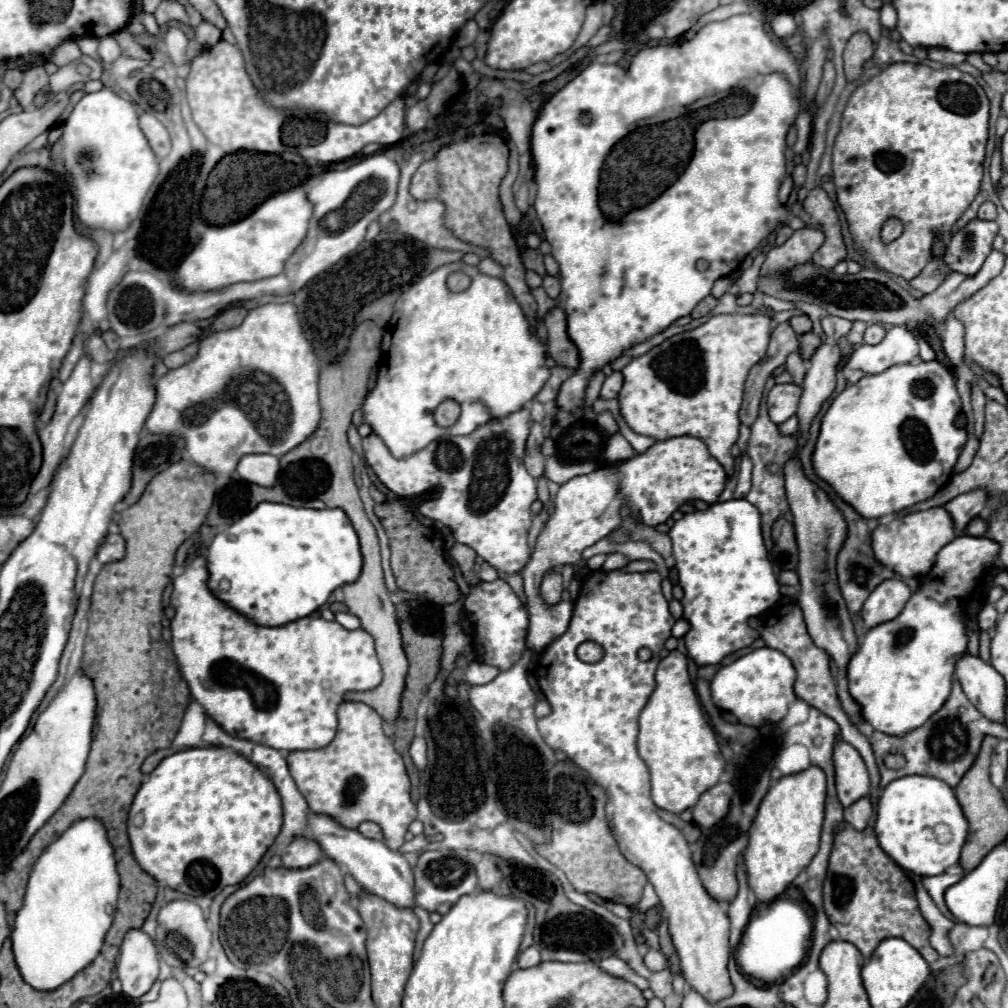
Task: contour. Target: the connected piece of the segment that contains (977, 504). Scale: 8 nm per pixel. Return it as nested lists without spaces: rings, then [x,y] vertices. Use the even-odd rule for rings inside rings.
[[[976,488],[976,490],[956,496],[944,508],[950,512],[950,516],[956,524],[956,530],[962,532],[972,518],[982,514],[982,510],[986,508],[986,502],[988,502],[988,492],[984,488]]]

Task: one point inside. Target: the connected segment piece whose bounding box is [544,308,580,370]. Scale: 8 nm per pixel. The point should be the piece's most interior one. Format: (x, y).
(562, 349)

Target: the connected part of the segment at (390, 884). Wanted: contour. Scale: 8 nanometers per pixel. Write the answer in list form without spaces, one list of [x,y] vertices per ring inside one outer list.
[[[310,814],[310,836],[312,840],[318,842],[322,852],[332,858],[336,864],[342,864],[348,868],[348,872],[358,880],[358,884],[370,892],[376,894],[394,906],[400,908],[412,908],[414,906],[414,880],[412,880],[412,870],[406,858],[400,852],[390,850],[384,842],[372,840],[362,836],[358,830],[344,828],[338,824],[332,816],[326,814]]]

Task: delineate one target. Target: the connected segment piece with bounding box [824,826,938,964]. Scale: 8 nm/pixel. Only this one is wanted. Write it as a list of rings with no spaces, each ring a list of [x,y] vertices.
[[[848,826],[836,834],[828,876],[824,880],[824,908],[832,926],[840,932],[840,938],[852,942],[866,958],[874,954],[882,940],[898,936],[906,938],[928,964],[938,960],[938,952],[928,942],[932,930],[918,910],[912,880],[878,846],[870,826],[864,832],[856,832]]]

